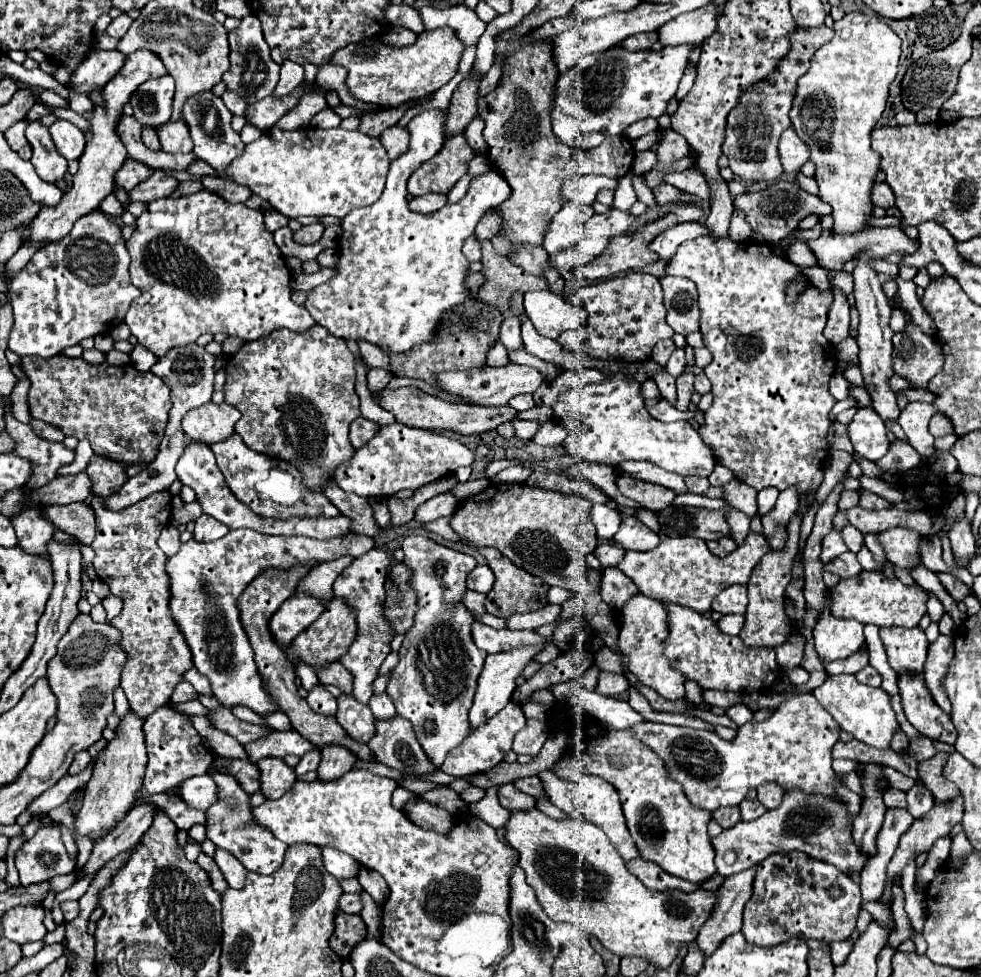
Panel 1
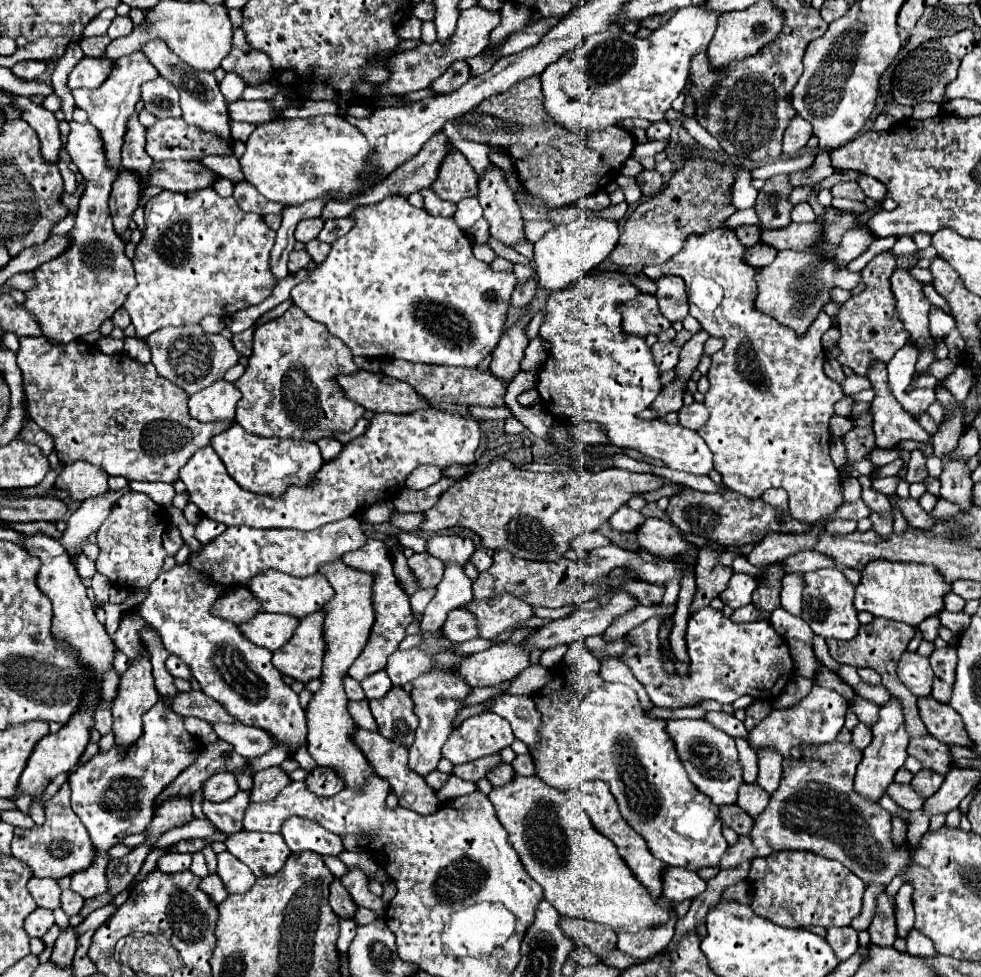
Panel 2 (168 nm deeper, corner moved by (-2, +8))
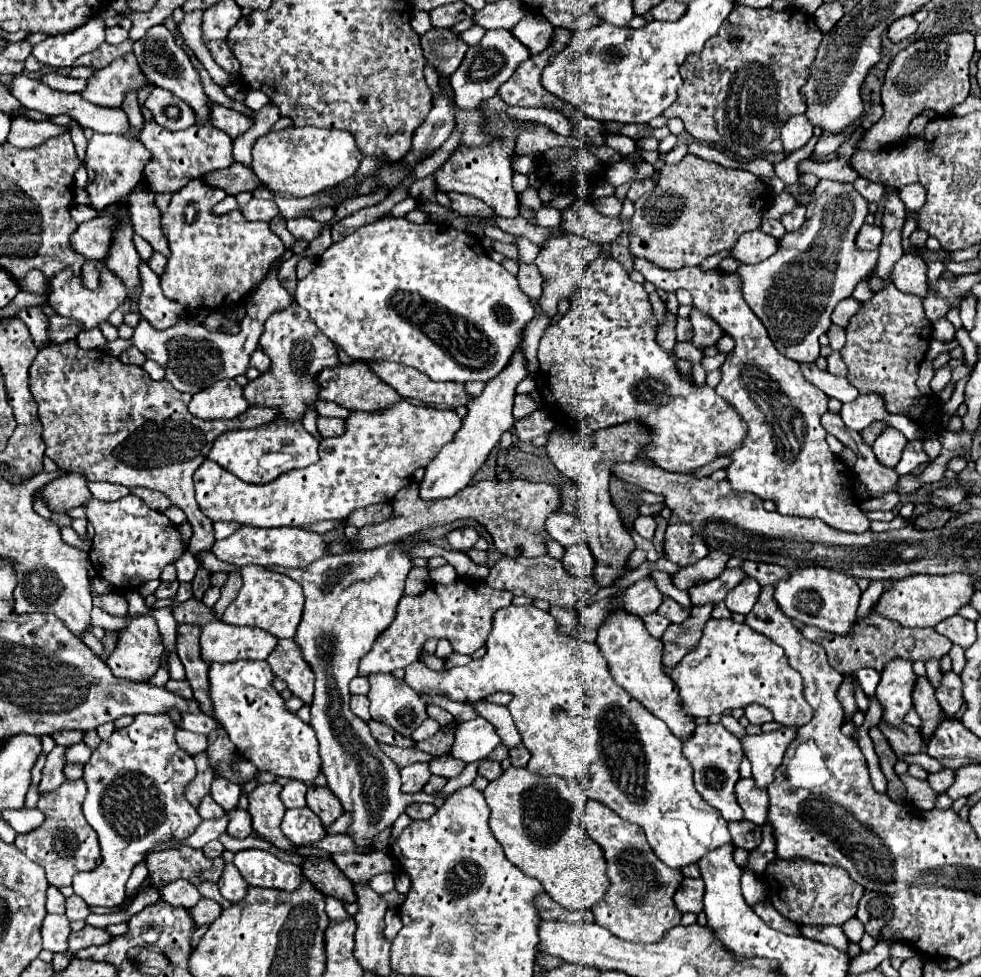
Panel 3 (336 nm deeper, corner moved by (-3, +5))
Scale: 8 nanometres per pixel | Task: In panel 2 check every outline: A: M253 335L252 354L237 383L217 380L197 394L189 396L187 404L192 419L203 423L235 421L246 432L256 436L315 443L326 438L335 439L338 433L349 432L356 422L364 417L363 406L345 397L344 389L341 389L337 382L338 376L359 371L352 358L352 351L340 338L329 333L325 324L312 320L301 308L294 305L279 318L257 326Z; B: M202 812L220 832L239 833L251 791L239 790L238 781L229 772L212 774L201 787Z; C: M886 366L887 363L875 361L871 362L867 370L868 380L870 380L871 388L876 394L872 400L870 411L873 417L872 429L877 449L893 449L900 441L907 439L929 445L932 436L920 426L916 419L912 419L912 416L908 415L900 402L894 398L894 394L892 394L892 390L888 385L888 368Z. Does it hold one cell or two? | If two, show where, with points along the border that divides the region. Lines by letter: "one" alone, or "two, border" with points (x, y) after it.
A: two, border (234, 383), (233, 385), (241, 394), (235, 406), (235, 420)
B: two, border (239, 790), (226, 800), (203, 800)
C: one

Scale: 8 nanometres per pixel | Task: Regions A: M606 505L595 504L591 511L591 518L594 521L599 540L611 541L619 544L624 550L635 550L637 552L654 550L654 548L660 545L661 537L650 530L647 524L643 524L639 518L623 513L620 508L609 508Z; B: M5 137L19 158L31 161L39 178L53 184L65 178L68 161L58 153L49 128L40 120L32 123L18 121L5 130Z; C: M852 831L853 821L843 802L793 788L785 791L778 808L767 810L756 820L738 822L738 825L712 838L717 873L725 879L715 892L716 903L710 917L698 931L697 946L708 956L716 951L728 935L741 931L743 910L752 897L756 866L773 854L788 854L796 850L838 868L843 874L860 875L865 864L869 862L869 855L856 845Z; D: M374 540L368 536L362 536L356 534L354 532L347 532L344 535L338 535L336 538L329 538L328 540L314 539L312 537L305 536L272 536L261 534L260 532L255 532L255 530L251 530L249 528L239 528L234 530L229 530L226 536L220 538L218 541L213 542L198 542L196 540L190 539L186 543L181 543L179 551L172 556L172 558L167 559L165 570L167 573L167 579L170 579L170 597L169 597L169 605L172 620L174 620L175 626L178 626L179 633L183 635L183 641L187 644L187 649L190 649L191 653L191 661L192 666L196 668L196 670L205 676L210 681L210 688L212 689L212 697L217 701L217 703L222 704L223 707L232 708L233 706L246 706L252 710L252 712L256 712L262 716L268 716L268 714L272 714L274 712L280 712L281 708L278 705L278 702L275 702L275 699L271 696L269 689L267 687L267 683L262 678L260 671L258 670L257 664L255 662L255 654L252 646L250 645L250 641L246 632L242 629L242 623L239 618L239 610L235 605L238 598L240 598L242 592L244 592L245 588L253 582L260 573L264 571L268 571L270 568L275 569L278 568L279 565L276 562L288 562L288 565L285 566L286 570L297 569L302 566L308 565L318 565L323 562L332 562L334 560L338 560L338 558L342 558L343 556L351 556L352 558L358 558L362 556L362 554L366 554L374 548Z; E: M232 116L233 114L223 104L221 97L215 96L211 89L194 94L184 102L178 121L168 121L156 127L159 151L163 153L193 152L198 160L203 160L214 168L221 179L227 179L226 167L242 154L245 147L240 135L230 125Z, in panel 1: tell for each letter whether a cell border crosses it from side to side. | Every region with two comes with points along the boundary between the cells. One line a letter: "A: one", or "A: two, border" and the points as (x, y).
A: two, border (622, 512), (620, 515), (621, 523), (612, 541)
B: two, border (29, 123), (24, 130), (24, 135), (31, 148), (31, 160)
C: two, border (755, 867), (743, 869), (725, 878)
D: one
E: two, border (179, 120), (186, 126), (190, 141), (193, 144), (193, 151)

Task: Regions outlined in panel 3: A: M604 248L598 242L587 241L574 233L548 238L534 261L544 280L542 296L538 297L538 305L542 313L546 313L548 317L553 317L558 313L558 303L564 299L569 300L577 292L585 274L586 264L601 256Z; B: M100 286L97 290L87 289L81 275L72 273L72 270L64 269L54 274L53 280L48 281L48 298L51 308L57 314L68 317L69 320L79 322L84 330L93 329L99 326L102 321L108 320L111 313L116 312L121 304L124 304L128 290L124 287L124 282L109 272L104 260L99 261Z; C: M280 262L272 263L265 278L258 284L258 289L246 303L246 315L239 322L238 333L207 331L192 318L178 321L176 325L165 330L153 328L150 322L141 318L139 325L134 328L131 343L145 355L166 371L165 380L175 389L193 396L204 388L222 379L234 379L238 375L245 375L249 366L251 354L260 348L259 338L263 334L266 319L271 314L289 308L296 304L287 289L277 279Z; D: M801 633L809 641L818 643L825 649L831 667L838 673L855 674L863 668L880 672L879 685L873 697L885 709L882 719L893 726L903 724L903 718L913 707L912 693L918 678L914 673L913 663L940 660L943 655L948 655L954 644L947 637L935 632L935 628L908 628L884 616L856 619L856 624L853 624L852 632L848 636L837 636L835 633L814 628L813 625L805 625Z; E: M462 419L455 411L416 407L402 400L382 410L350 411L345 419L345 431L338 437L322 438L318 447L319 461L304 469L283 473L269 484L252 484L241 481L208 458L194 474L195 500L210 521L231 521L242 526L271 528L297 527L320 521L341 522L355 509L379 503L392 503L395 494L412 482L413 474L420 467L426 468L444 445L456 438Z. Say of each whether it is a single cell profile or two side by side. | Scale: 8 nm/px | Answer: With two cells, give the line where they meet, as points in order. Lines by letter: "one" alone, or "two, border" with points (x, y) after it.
A: one
B: one
C: one
D: two, border (913, 662), (909, 658), (896, 657), (889, 660), (879, 671)
E: one

